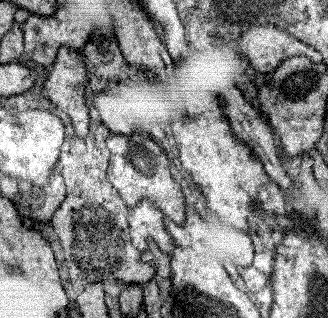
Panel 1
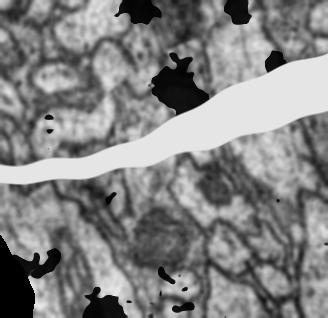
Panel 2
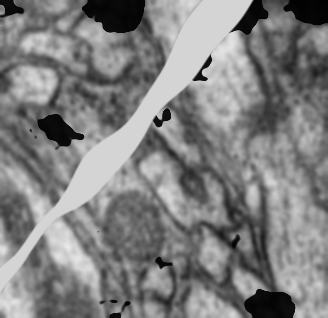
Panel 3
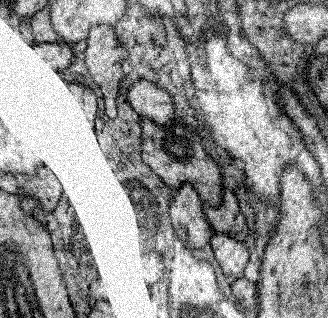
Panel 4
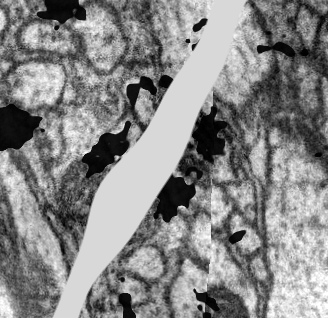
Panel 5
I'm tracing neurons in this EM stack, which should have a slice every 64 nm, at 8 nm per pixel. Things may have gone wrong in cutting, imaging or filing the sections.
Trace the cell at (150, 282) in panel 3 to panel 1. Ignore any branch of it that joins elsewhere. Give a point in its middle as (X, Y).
(133, 273)

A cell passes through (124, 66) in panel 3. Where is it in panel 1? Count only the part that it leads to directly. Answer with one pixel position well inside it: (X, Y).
(66, 86)

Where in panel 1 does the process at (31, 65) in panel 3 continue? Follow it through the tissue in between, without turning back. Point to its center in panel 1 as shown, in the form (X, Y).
(27, 145)

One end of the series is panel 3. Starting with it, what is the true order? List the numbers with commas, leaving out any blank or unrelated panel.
3, 5, 2, 4, 1

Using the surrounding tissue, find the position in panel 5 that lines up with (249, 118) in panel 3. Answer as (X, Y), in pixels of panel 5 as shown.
(255, 74)

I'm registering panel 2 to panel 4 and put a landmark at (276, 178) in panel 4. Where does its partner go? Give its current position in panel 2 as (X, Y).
(301, 211)

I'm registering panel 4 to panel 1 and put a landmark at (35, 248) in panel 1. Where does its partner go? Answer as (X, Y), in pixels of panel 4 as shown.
(35, 246)

